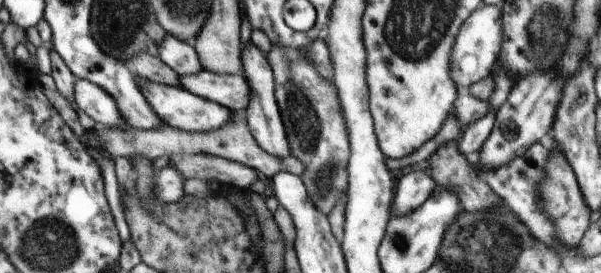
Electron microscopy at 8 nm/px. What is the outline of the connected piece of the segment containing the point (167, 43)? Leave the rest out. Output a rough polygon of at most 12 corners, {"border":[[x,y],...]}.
{"border":[[167,33],[158,57],[179,76],[202,70],[192,42]]}

